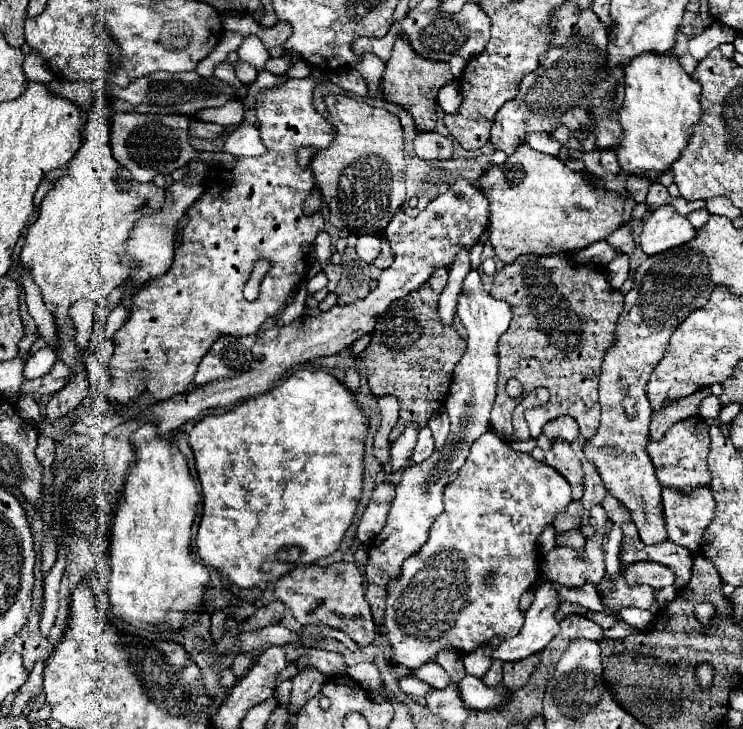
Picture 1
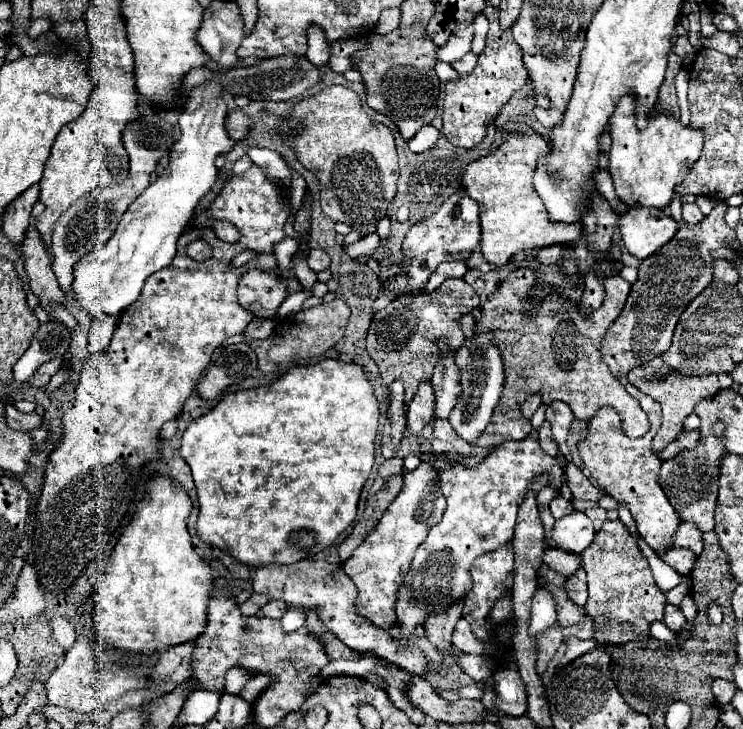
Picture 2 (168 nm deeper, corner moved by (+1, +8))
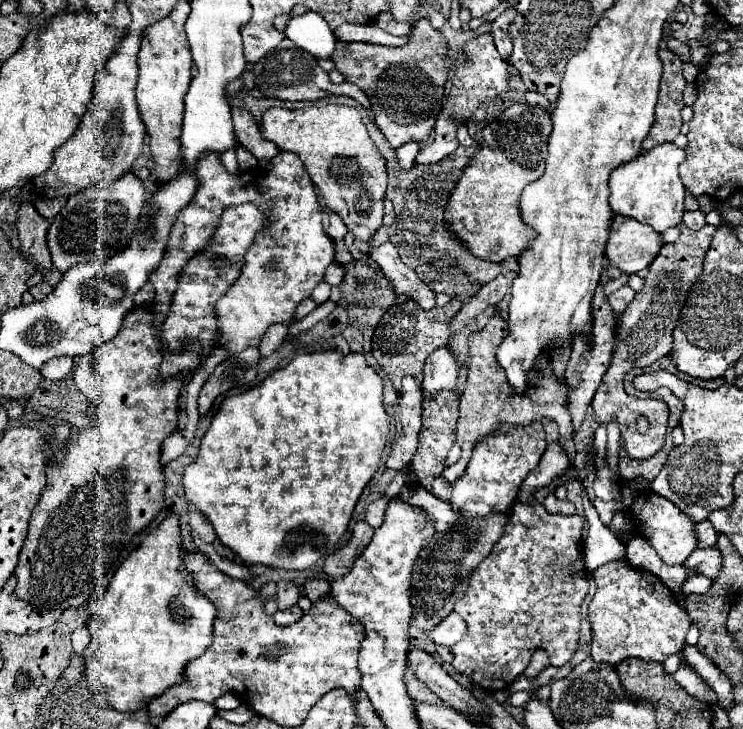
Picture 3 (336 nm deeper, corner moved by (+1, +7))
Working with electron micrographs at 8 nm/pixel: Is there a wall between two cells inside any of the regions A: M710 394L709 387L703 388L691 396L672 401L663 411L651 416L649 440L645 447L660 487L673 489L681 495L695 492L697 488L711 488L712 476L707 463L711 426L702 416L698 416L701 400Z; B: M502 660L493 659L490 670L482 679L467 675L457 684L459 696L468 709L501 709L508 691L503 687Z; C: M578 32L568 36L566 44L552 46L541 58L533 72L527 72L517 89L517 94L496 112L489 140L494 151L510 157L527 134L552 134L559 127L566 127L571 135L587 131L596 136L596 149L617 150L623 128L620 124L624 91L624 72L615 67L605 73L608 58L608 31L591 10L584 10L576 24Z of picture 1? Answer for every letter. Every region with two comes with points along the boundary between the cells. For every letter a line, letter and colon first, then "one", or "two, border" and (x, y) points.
A: two, border (697, 415), (694, 414), (677, 420), (664, 431), (659, 439), (649, 439)
B: two, border (481, 679), (483, 683), (490, 687), (502, 685)
C: one

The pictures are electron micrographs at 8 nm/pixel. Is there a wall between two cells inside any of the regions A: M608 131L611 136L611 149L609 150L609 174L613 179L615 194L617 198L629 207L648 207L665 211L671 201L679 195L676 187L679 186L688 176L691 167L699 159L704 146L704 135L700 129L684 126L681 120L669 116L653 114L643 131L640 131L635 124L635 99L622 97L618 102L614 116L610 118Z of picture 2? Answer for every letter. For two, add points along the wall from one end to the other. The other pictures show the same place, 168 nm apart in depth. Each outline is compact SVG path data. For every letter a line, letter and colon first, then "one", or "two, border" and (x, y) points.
A: one

